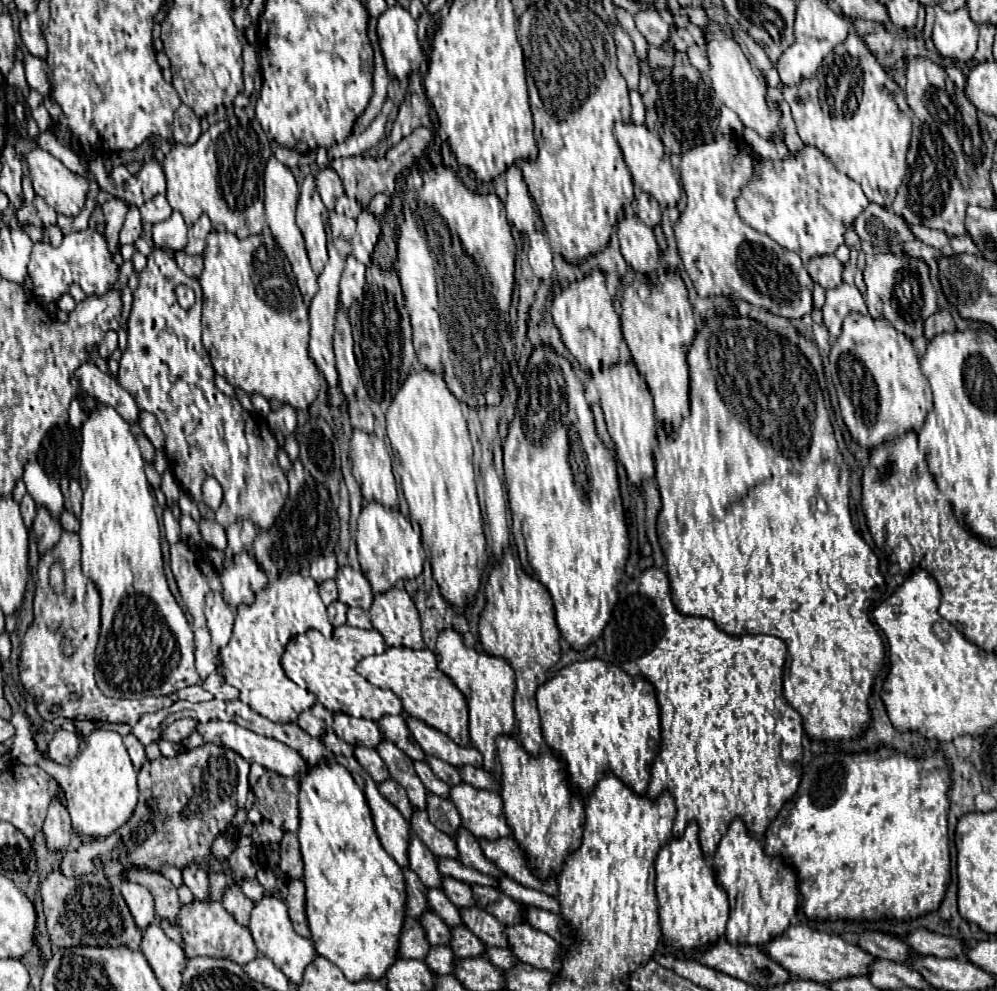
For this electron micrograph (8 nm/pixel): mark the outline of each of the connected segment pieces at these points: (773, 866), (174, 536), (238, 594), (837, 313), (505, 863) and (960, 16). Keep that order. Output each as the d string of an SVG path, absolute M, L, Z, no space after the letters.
M735 819L727 831L727 835L721 839L715 855L713 855L713 871L719 887L729 897L729 923L725 931L725 939L731 945L763 945L767 939L775 939L775 935L781 935L795 919L797 905L799 905L799 891L797 891L797 879L795 871L779 857L769 857L763 851L763 843L751 837L743 825L741 819Z
M169 507L163 511L163 523L165 523L165 537L167 537L167 541L169 541L171 545L177 543L177 541L179 541L179 535L181 535L181 531L179 531L179 521L173 517L173 513L171 513Z
M241 551L233 555L231 565L227 565L221 573L223 595L229 605L237 609L239 603L253 603L255 593L267 585L267 573L249 551Z
M841 283L835 289L827 289L827 301L823 305L823 325L827 327L831 339L837 339L841 335L843 319L851 311L859 311L861 315L867 313L867 305L863 301L863 295L855 285Z
M499 837L493 841L491 839L479 839L479 847L481 847L483 855L493 865L497 865L497 869L501 869L507 877L511 877L513 881L517 881L525 887L543 891L543 893L553 895L553 897L559 893L555 877L551 877L549 881L541 881L531 873L531 869L527 865L527 857L519 849L519 845L515 843L513 837Z
M935 5L935 29L933 41L939 45L939 53L955 59L971 59L977 51L979 29L971 21L965 9L947 13Z

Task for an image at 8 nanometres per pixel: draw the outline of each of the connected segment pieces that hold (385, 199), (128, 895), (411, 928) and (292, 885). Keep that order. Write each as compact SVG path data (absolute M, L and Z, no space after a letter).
M375 195L375 197L371 199L371 203L369 203L369 209L371 209L377 217L381 217L381 215L385 213L385 209L389 207L389 203L391 203L389 195Z
M123 881L121 895L123 895L123 899L125 899L125 903L127 903L133 919L135 919L135 925L141 931L155 921L153 897L151 897L151 893L143 885L131 883L131 881Z
M405 917L403 931L399 937L399 957L403 959L423 959L429 951L429 943L425 939L425 931L419 921L413 917Z
M289 881L287 883L287 899L285 899L289 911L291 911L291 923L293 929L305 937L311 939L311 931L307 927L307 917L305 917L305 887L303 881Z

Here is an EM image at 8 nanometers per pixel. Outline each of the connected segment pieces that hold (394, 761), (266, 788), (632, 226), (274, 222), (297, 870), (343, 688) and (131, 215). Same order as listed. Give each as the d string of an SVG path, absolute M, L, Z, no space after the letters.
M383 739L383 741L379 743L377 753L381 755L383 763L387 765L391 779L395 779L399 785L403 785L403 789L407 791L409 801L411 801L415 807L425 809L427 791L425 791L421 779L415 775L413 761L411 761L401 749L397 749L391 741L387 741L387 739Z
M265 771L253 787L255 807L271 821L277 829L297 831L299 815L297 815L297 793L299 781L295 777L283 777L275 771Z
M623 217L617 225L621 253L633 271L651 275L659 267L661 249L653 231L639 217Z
M271 157L269 163L267 163L267 169L265 169L265 215L267 215L267 225L269 225L271 233L275 235L277 243L281 245L281 249L285 251L287 259L291 261L291 267L293 267L299 291L303 295L305 305L309 307L315 291L319 291L319 285L317 285L317 275L313 273L313 269L309 265L309 259L307 259L303 235L301 235L299 227L295 225L297 199L299 199L299 189L297 189L297 181L295 181L293 173L289 171L289 167L285 167L275 157Z
M283 833L279 853L281 853L281 861L279 861L281 871L289 879L301 879L303 877L303 861L301 861L301 851L299 851L295 833Z
M341 625L333 629L331 639L323 637L319 631L305 631L303 635L295 635L291 643L287 643L281 665L291 681L300 687L307 687L325 709L333 713L347 713L353 717L365 717L371 721L379 721L383 715L401 715L403 705L399 697L389 689L379 689L371 685L365 677L355 671L355 665L369 657L385 651L385 641L375 629L357 629L351 625Z
M135 205L129 207L127 211L127 219L123 223L123 229L121 229L121 243L135 243L141 235L141 215L139 215L139 209Z

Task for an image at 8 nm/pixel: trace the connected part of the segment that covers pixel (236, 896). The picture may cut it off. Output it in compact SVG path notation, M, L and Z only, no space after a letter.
M233 885L227 889L225 897L223 897L223 905L229 913L235 915L235 919L241 923L241 925L247 925L249 923L249 913L253 909L253 901L247 899L243 893L241 893L241 887Z

